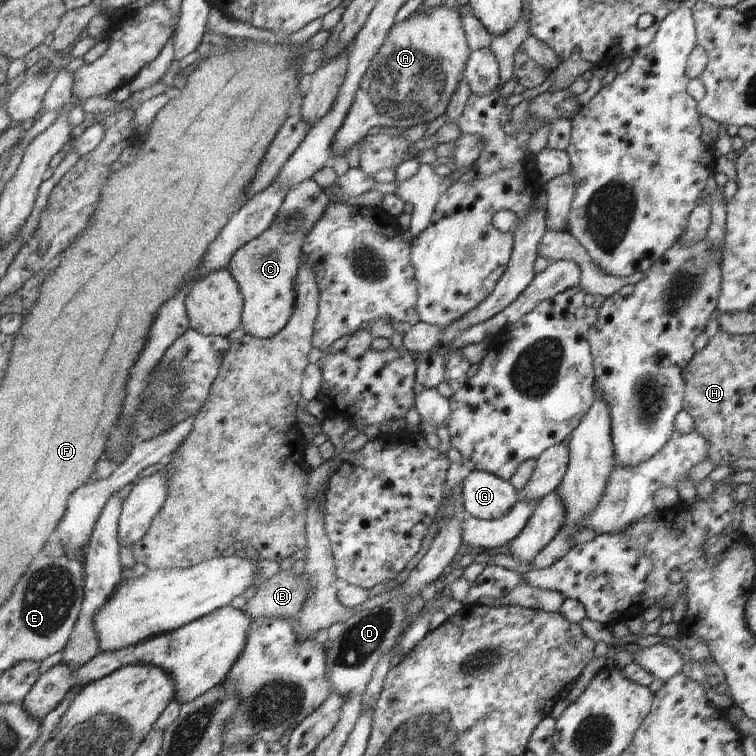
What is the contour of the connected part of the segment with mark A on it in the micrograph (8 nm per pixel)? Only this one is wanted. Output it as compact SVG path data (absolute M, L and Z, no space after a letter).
M441 4L425 13L414 12L403 22L395 23L385 44L381 46L377 56L371 60L371 66L365 73L365 78L361 80L361 88L355 96L355 102L353 102L341 130L335 135L333 158L337 156L345 158L350 149L357 142L363 141L374 129L394 127L405 130L425 124L425 122L429 124L435 118L443 116L448 111L452 96L456 94L456 90L460 86L472 51L464 29L461 11L457 8L448 8Z

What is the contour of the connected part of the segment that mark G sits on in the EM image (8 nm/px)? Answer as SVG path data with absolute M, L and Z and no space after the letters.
M467 471L462 484L464 507L473 517L497 520L520 502L520 492L511 481L487 471Z

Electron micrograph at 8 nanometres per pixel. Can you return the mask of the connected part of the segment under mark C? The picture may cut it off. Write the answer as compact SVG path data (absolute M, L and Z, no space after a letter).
M315 180L293 186L285 197L273 226L259 238L240 248L228 268L244 294L242 325L246 333L261 339L273 338L292 319L296 310L296 282L304 257L304 244L313 226L321 220L331 204L331 194Z

